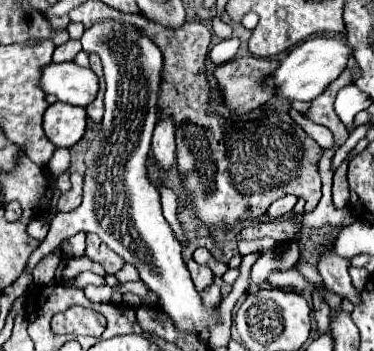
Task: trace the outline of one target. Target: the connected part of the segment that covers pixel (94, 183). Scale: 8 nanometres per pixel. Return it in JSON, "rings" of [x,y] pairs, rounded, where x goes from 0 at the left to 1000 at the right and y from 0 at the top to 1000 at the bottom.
{"rings":[[[305,54],[251,66],[225,88],[214,123],[230,151],[257,151],[273,174],[283,322],[225,447],[230,499],[219,584],[198,601],[155,607],[139,624],[123,681],[80,726],[70,772],[118,726],[144,721],[166,687],[209,658],[257,664],[305,721],[369,766],[374,795],[428,846],[433,886],[455,897],[476,937],[497,949],[567,937],[583,920],[583,880],[551,880],[535,835],[519,823],[487,738],[487,704],[433,613],[428,550],[390,487],[401,396],[422,345],[422,265],[439,185],[433,151],[358,66]]]}

